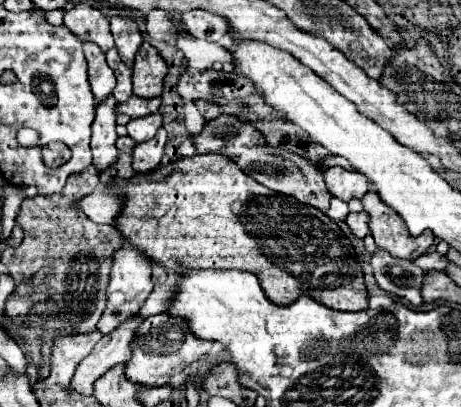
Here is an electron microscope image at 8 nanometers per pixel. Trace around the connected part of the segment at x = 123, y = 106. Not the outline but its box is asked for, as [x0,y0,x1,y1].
[117,96,161,118]

